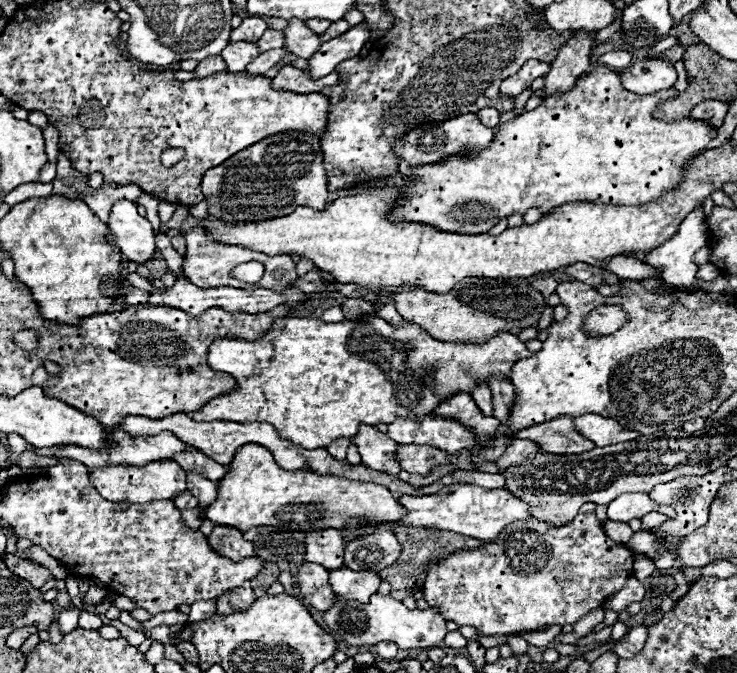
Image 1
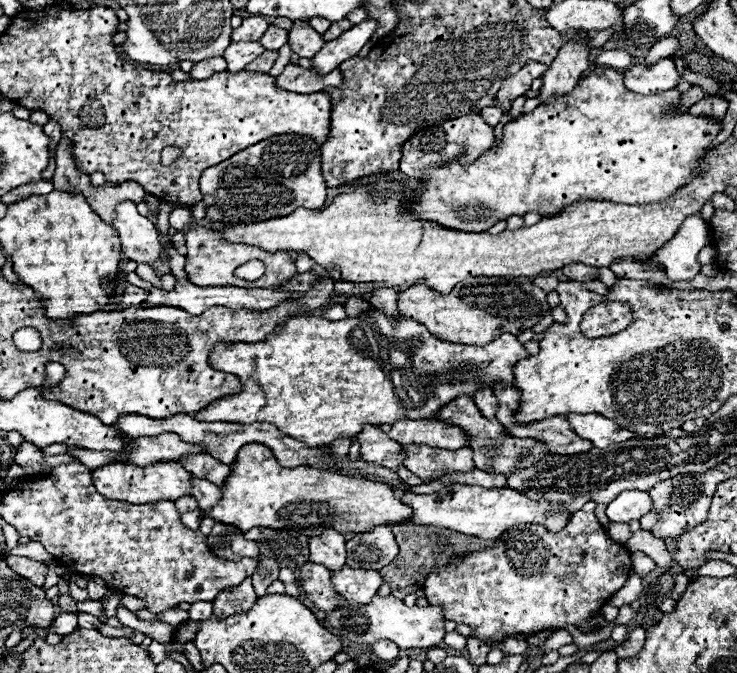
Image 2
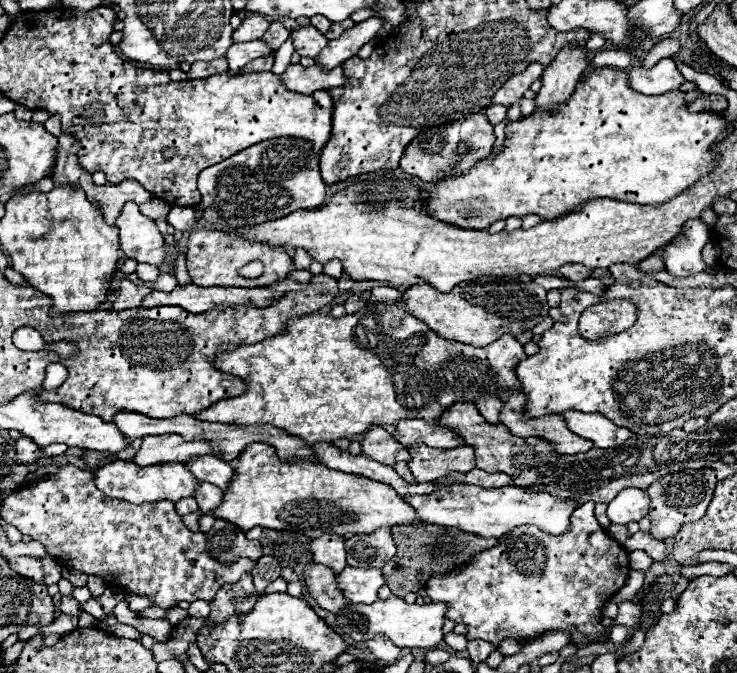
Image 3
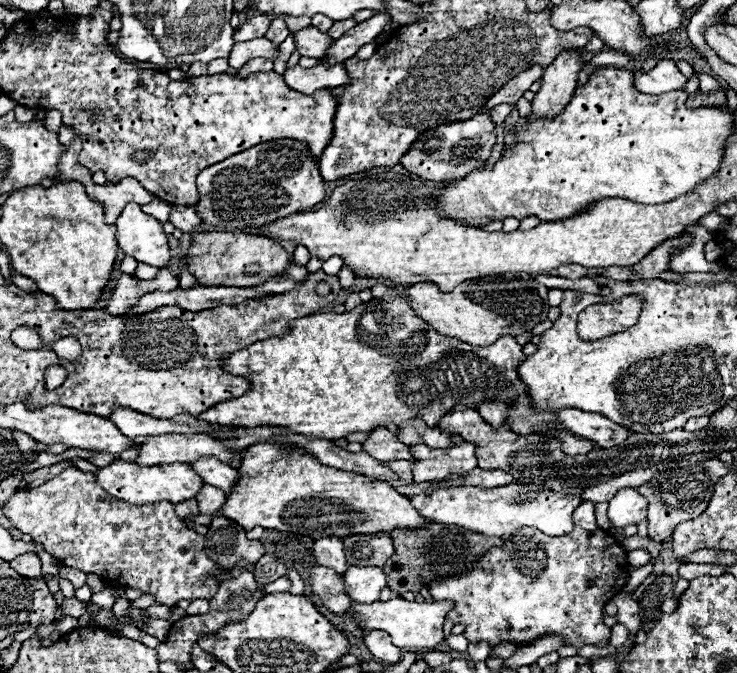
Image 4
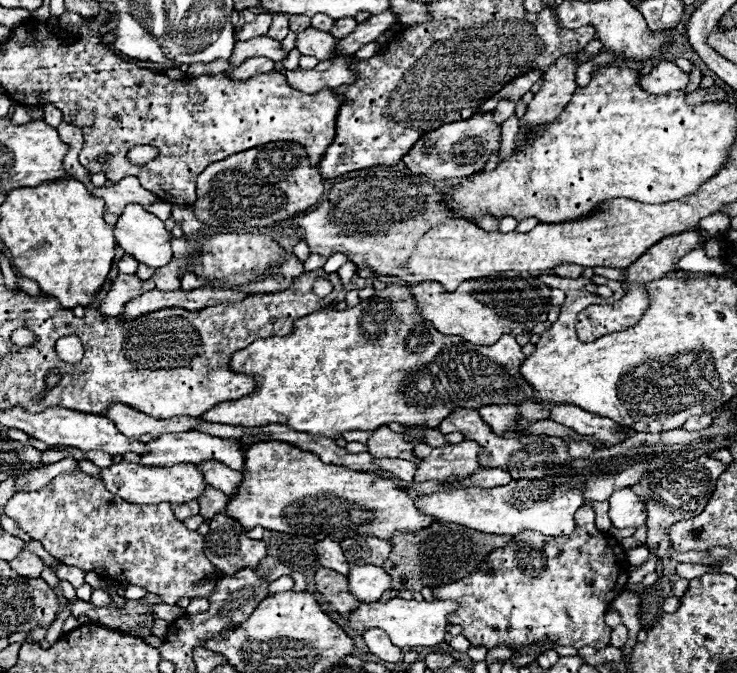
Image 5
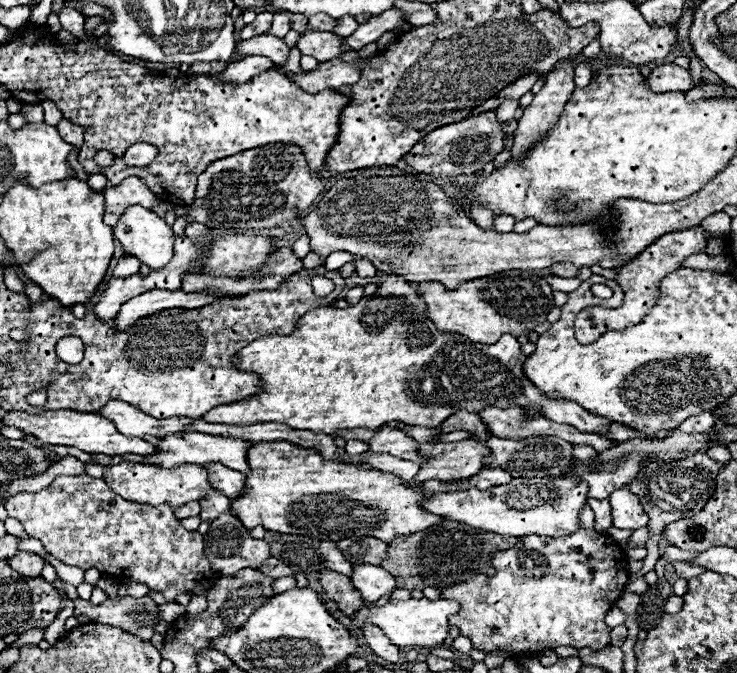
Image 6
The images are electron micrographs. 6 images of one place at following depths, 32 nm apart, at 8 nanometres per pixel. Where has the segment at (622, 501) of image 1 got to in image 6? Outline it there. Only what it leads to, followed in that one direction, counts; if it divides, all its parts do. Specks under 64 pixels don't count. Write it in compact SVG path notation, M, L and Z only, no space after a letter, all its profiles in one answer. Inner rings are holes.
M620 488L610 494L612 504L612 522L622 530L638 530L648 526L648 514L640 506L640 498L636 498L630 490Z

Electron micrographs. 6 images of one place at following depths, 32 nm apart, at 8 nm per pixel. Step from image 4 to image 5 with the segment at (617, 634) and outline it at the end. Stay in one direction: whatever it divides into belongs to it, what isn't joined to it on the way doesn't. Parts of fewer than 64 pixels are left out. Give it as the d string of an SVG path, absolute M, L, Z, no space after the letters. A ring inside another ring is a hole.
M624 624L616 626L616 628L612 630L612 636L610 636L610 638L612 638L612 640L610 640L612 646L622 648L622 646L626 644L626 640L628 640L628 630L626 630L626 626L624 626Z

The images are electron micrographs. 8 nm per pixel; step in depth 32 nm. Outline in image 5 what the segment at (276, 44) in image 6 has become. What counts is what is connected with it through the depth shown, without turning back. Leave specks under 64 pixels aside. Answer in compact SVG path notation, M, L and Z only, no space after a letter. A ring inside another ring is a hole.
M270 36L250 38L250 40L244 40L244 42L236 42L230 64L236 66L236 64L244 62L244 58L252 58L252 56L266 56L274 62L282 62L286 58L286 50L282 48L282 42L278 42Z

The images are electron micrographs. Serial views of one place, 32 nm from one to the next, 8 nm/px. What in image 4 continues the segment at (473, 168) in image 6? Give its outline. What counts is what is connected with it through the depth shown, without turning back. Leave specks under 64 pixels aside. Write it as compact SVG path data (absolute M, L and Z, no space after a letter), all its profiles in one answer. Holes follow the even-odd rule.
M476 114L468 120L450 122L450 124L438 126L436 130L428 130L420 134L400 162L408 172L418 174L426 180L434 180L434 182L456 180L484 166L494 146L496 146L496 124L490 120L490 114Z

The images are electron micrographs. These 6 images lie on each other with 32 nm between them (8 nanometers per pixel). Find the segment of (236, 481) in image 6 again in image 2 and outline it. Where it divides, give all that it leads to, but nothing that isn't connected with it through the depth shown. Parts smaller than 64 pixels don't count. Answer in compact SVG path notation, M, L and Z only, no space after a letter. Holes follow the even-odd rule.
M192 454L192 458L184 458L184 462L180 462L190 474L194 474L196 478L204 478L214 482L216 486L224 486L224 482L230 476L230 466L224 466L220 462L216 462L216 458L208 456L208 454Z

